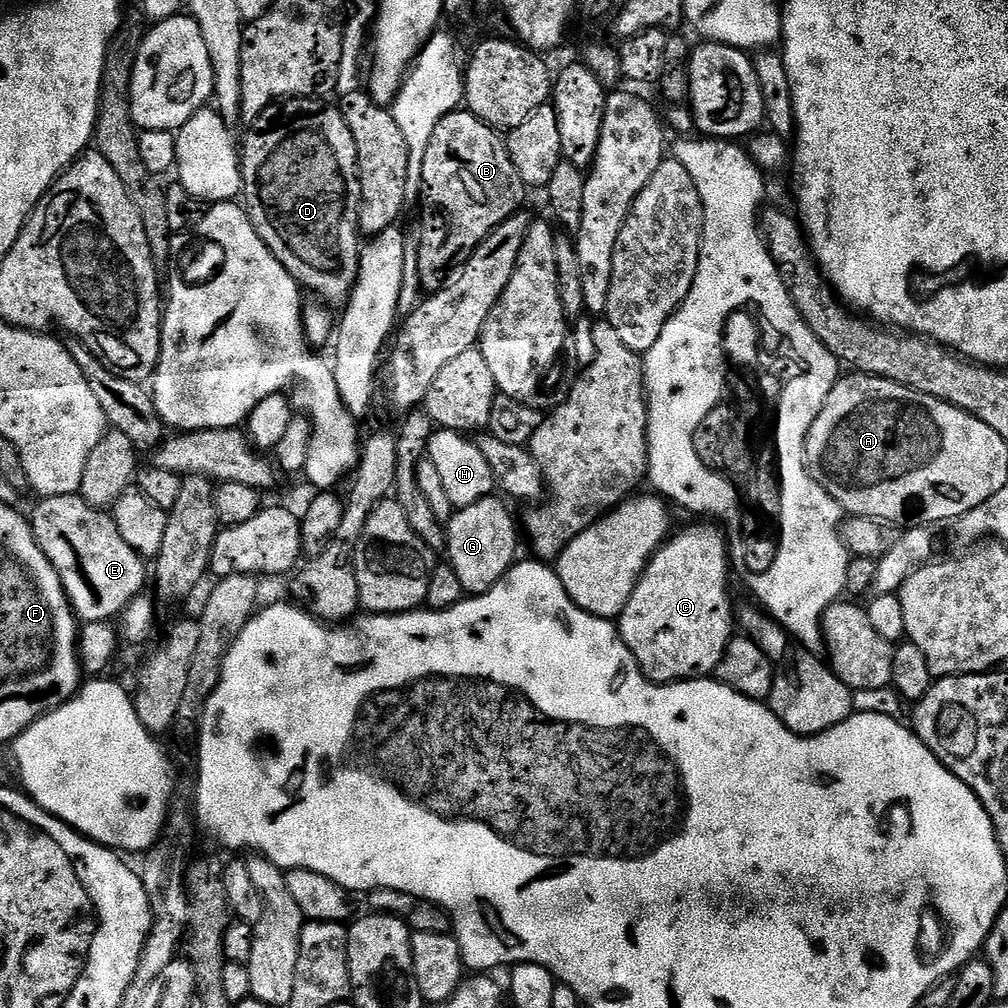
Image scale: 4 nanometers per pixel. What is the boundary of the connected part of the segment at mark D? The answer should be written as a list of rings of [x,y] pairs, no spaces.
[[[289,98],[283,102],[277,102],[268,107],[265,112],[251,121],[248,133],[242,136],[242,147],[240,153],[240,175],[242,177],[242,207],[252,220],[254,230],[266,242],[266,246],[274,254],[282,266],[297,284],[303,289],[308,289],[317,296],[327,307],[343,307],[354,287],[359,272],[359,258],[362,247],[360,234],[360,223],[358,222],[358,210],[360,209],[361,182],[360,171],[358,170],[358,150],[354,146],[354,137],[350,134],[350,126],[346,126],[346,118],[342,118],[339,107],[323,104],[325,101],[320,98]]]

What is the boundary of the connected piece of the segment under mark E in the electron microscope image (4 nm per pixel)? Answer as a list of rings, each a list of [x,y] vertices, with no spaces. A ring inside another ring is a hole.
[[[79,494],[45,496],[30,512],[32,533],[46,558],[58,570],[77,621],[111,621],[124,607],[145,591],[145,561],[126,546],[118,526],[107,511],[90,506]]]

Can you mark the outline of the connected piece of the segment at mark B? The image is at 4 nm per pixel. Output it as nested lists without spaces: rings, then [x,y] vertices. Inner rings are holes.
[[[467,110],[447,112],[434,126],[426,158],[422,158],[422,186],[420,187],[420,241],[414,244],[418,254],[420,286],[431,294],[444,287],[450,277],[471,256],[472,251],[506,218],[515,216],[525,207],[526,185],[518,174],[508,153],[505,137],[497,129],[478,119]]]

